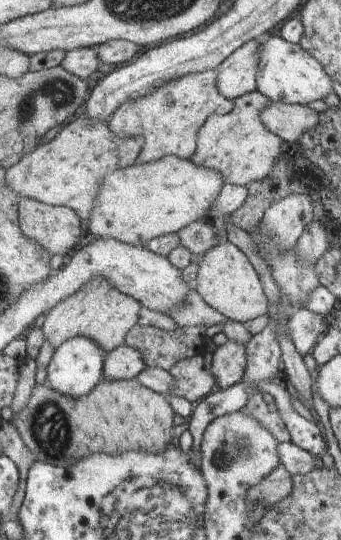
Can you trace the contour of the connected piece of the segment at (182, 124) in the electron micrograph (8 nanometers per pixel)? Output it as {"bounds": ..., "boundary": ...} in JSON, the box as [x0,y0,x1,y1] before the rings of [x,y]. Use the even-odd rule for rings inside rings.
{"bounds":[109,68,235,164],"boundary":[[[216,68],[169,81],[151,95],[121,105],[109,121],[110,129],[120,138],[145,139],[146,145],[137,164],[155,163],[169,156],[192,160],[198,149],[199,131],[203,125],[212,115],[229,114],[235,108],[235,102],[219,91],[218,78],[219,71]]]}

